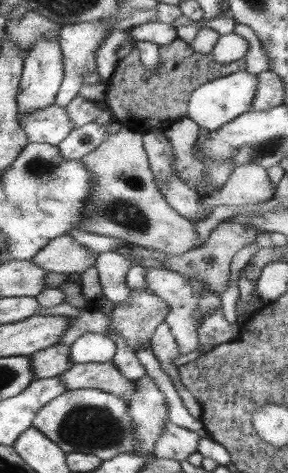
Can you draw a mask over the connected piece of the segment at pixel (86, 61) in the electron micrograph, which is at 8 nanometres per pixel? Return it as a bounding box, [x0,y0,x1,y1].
[57,21,108,108]

